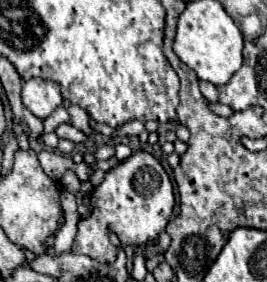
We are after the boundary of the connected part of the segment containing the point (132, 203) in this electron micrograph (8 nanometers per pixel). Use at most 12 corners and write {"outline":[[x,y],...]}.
{"outline":[[138,151],[90,193],[70,251],[112,263],[156,241],[172,181]]}

